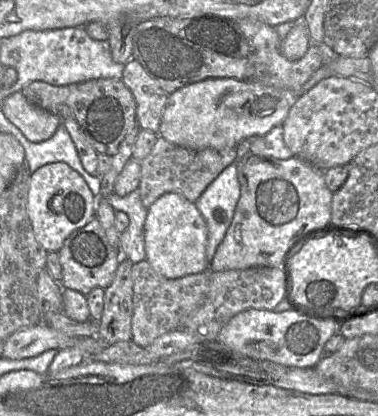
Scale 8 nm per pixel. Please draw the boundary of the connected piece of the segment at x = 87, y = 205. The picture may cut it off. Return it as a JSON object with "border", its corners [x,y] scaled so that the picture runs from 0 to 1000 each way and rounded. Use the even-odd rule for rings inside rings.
{"border":[[[169,389],[119,394],[79,421],[71,514],[95,577],[127,606],[153,606],[193,555],[254,517],[254,488],[217,423]]]}

